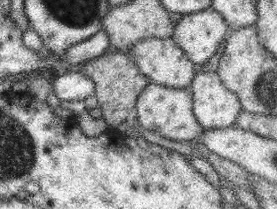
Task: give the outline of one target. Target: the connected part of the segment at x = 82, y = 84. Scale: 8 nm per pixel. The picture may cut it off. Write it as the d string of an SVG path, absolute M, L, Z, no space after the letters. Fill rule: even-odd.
M81 68L68 70L63 75L55 77L51 83L53 93L61 101L85 100L95 92L95 83L81 72Z

